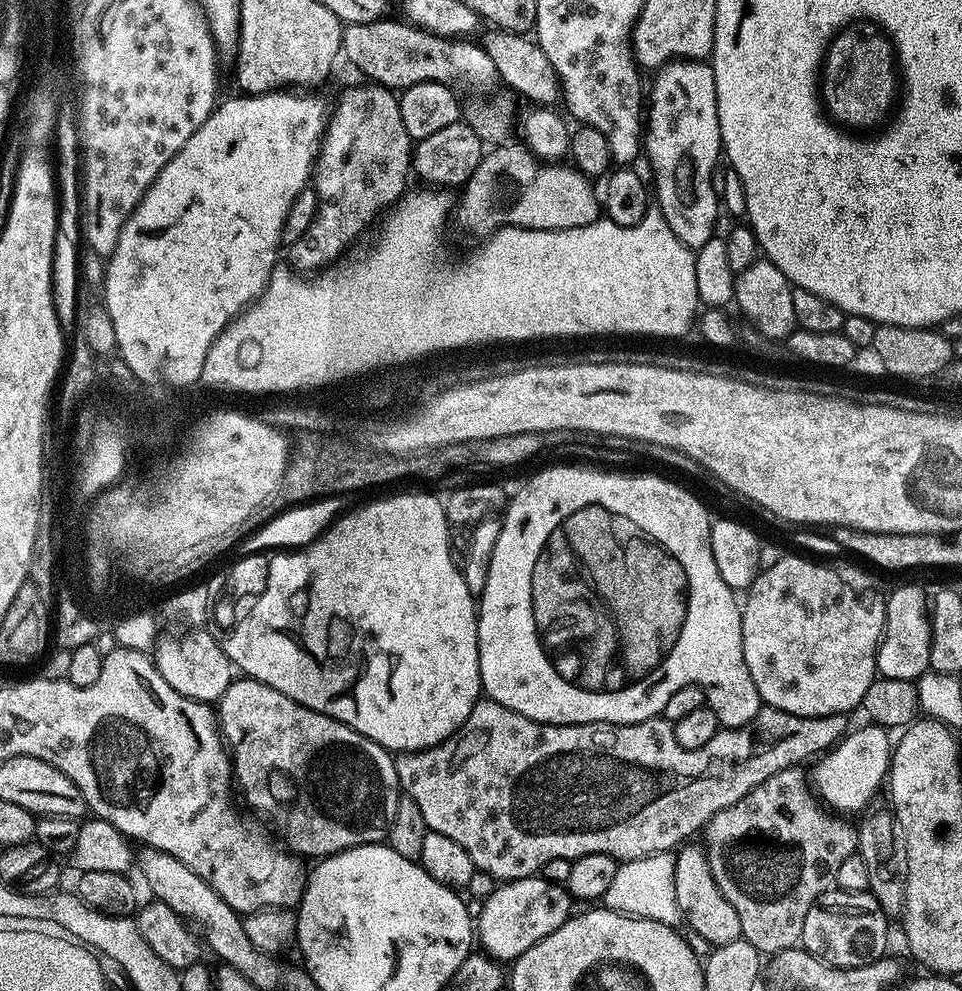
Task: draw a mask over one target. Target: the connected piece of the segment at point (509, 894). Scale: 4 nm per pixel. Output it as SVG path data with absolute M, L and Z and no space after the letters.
M543 875L509 880L496 886L488 896L480 916L478 912L478 944L496 962L515 962L542 938L554 934L574 912L574 901L563 883L547 884Z

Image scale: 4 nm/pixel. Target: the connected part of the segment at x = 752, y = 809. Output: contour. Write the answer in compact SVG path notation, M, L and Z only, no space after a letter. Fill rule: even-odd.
M799 767L787 768L778 774L774 774L770 778L766 778L766 782L754 786L754 790L750 790L738 802L734 802L732 806L726 806L721 812L715 812L712 819L709 820L702 829L704 844L708 847L708 850L706 849L706 857L708 859L708 869L712 872L712 878L718 890L722 890L726 902L730 902L730 906L734 906L734 911L738 914L741 937L746 942L750 942L750 946L754 946L762 954L775 954L787 948L795 948L801 943L802 926L806 922L806 914L813 908L817 901L819 901L816 899L818 899L828 887L831 889L833 885L835 885L838 866L842 866L842 862L846 862L846 858L852 856L857 851L858 834L844 821L847 819L833 814L817 799L813 789L810 787L809 781L807 784L807 782L800 777L800 771L801 769Z

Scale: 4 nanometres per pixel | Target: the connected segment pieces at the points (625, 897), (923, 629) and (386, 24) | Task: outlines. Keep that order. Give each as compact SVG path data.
M656 852L653 856L623 861L616 869L614 882L610 882L610 890L606 890L602 897L603 907L622 912L625 916L640 916L644 920L679 925L682 913L674 886L675 873L676 857L672 852Z
M904 584L887 593L884 606L884 639L876 652L876 671L886 678L902 678L916 682L929 671L932 622L930 596L916 584Z
M392 19L374 20L367 24L349 24L344 28L343 59L348 59L362 75L368 76L364 78L385 88L403 90L420 84L426 73L441 73L444 66L440 63L448 63L448 66L457 63L451 41L433 35L422 27L413 26L408 22L399 24Z

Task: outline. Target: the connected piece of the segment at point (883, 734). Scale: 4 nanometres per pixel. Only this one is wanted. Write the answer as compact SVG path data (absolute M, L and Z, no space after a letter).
M879 726L867 727L860 728L857 732L849 731L831 749L832 760L821 759L819 761L821 764L820 769L816 772L816 784L814 780L815 791L829 809L840 814L862 811L867 806L879 782L881 785L888 773L888 765L892 758L890 740L888 744L889 733Z

